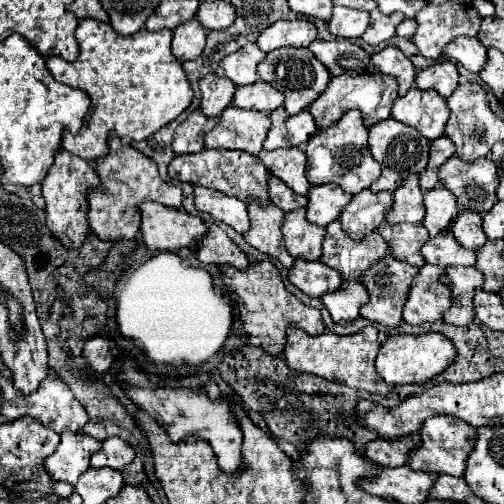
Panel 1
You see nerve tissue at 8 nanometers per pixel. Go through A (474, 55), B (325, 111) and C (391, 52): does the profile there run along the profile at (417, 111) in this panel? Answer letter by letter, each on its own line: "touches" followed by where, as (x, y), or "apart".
A: apart
B: touches (392, 106)
C: touches (406, 92)

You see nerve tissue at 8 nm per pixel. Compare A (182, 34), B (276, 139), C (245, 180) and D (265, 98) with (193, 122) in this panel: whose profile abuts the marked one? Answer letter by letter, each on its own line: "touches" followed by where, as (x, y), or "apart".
A: apart
B: apart
C: touches (191, 153)
D: apart

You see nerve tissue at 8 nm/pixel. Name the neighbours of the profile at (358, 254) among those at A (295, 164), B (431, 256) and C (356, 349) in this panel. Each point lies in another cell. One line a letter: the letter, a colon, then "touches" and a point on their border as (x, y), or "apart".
A: apart
B: apart
C: apart

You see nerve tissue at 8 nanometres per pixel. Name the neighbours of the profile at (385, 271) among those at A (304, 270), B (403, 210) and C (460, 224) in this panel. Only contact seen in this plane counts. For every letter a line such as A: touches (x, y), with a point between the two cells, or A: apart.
A: apart
B: apart
C: apart

